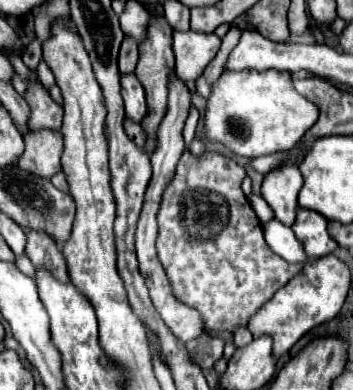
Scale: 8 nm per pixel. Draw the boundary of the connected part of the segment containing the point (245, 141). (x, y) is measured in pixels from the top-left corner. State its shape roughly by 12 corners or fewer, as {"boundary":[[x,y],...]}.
{"boundary":[[224,71],[206,133],[242,157],[292,149],[318,107],[290,71]]}

